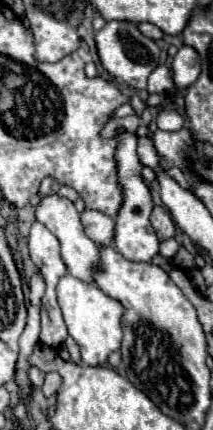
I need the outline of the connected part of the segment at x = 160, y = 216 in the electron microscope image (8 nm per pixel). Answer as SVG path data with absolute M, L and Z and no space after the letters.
M155 206L153 208L153 214L151 214L151 224L159 236L159 240L167 240L167 238L173 238L175 234L175 222L171 220L169 212L161 206Z

